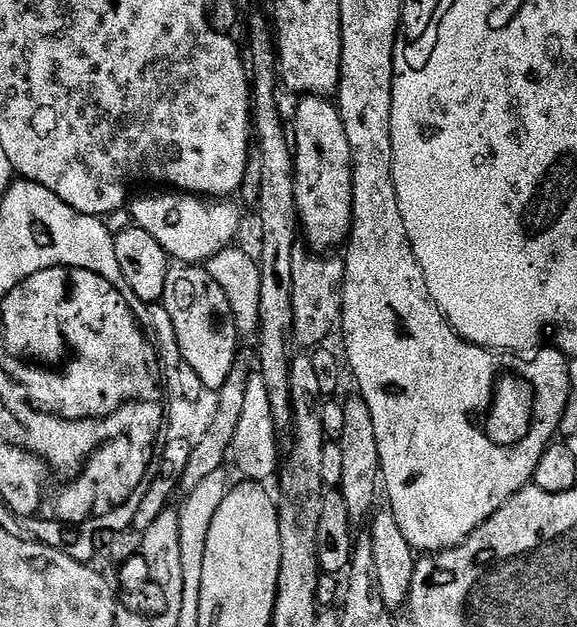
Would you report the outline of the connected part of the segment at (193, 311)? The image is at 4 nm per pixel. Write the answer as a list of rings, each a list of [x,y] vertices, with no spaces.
[[[188,266],[183,269],[185,272],[180,277],[173,279],[170,284],[170,291],[166,296],[168,312],[172,315],[172,324],[176,327],[176,340],[188,359],[188,364],[200,375],[200,380],[205,389],[220,390],[232,376],[236,368],[236,347],[242,344],[242,337],[236,332],[235,320],[222,324],[222,312],[224,312],[224,299],[222,298],[222,286],[211,277],[211,274],[200,266]]]

